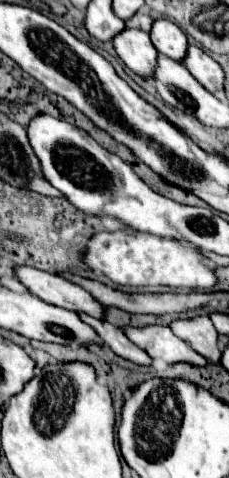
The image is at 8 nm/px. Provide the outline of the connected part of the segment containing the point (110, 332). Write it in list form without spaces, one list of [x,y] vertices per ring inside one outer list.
[[[78,315],[82,321],[86,321],[90,327],[94,327],[94,331],[98,331],[100,339],[120,357],[134,361],[138,365],[150,365],[152,359],[146,355],[146,351],[142,351],[138,345],[134,345],[118,327],[114,327],[112,323],[104,321],[104,319],[90,319],[90,315]]]

